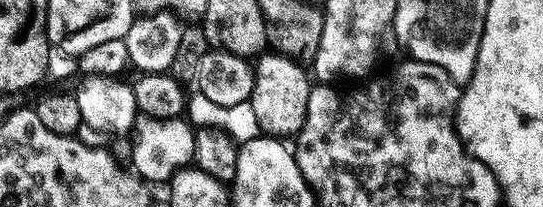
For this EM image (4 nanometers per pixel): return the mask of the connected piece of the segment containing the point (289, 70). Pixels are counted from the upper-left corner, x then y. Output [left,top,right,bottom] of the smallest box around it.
[249,52,312,140]

